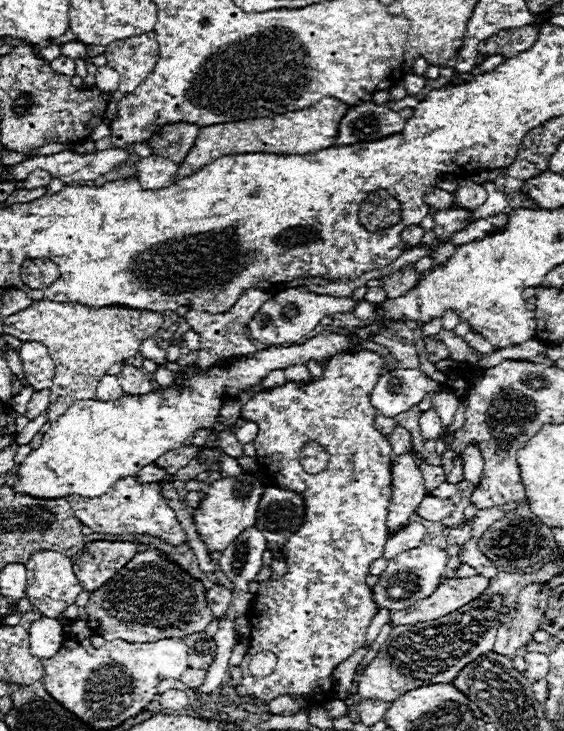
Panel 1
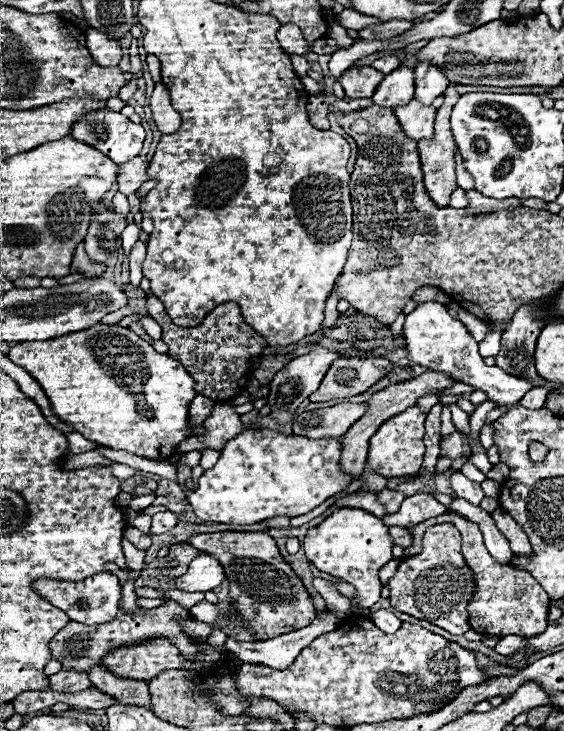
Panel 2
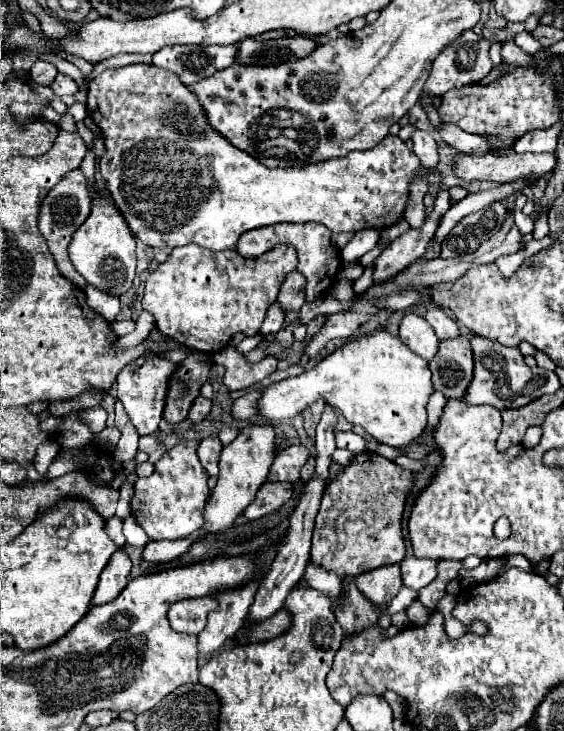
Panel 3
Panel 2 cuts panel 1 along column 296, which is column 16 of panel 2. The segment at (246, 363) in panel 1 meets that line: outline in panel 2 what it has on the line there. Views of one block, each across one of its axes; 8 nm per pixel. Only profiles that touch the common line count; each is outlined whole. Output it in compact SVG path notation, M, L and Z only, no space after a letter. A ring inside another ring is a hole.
M96 324L88 330L64 334L50 340L20 342L10 350L8 358L40 382L58 418L62 418L72 426L72 430L80 432L84 438L96 444L114 450L126 450L150 460L166 460L184 438L194 434L188 426L188 404L196 396L192 388L194 380L178 360L170 358L168 354L156 352L146 340L142 340L128 328L116 324Z

